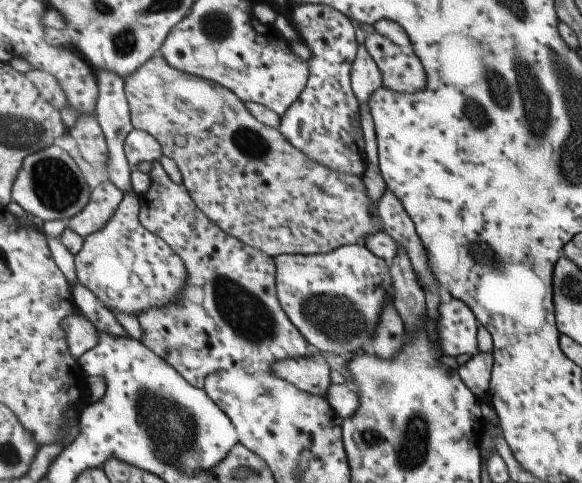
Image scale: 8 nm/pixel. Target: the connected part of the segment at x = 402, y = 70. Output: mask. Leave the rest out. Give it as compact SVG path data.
M376 31L368 34L368 52L384 76L383 86L394 92L422 92L428 86L426 69L412 46L400 46Z

